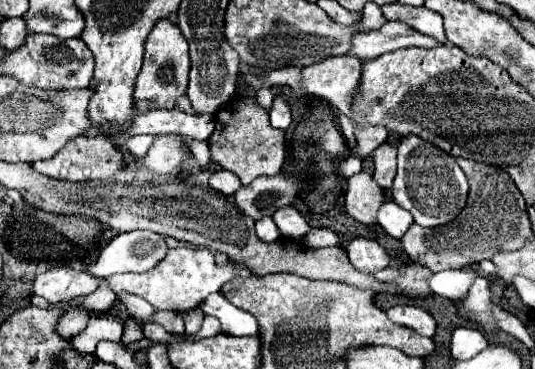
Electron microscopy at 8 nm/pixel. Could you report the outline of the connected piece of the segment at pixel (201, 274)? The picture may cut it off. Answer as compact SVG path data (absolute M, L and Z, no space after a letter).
M181 247L181 249L169 249L165 261L147 273L113 275L107 281L111 283L111 289L115 293L129 291L147 299L155 309L181 313L185 309L198 307L209 293L219 291L225 283L229 283L235 277L251 277L251 271L239 263L225 263L225 267L217 267L214 255L207 248Z

